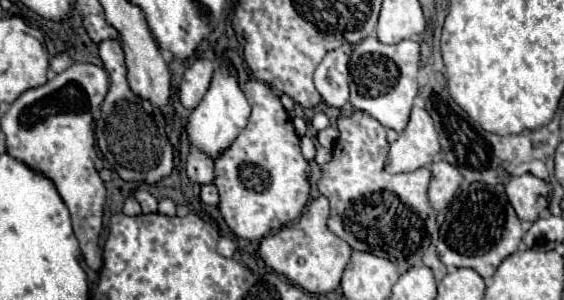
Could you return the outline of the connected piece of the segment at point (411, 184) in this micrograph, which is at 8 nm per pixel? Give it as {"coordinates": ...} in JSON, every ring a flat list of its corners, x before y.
{"coordinates":[[353,111,349,117,337,119,339,127,339,139,333,147,333,159,323,165,323,175,317,183,319,193,325,195,331,203,331,215,329,215,329,229,347,241,355,251,367,251,373,255,379,255,383,259,389,259,399,267,401,273,407,269,421,265,421,257,431,245,431,235,427,231,429,225,435,221,435,211,429,205,427,199,427,187,431,179,431,171,427,167,417,169,407,175,391,175,385,171,385,159,387,159,387,137,385,127,373,119,371,115,363,111]]}

